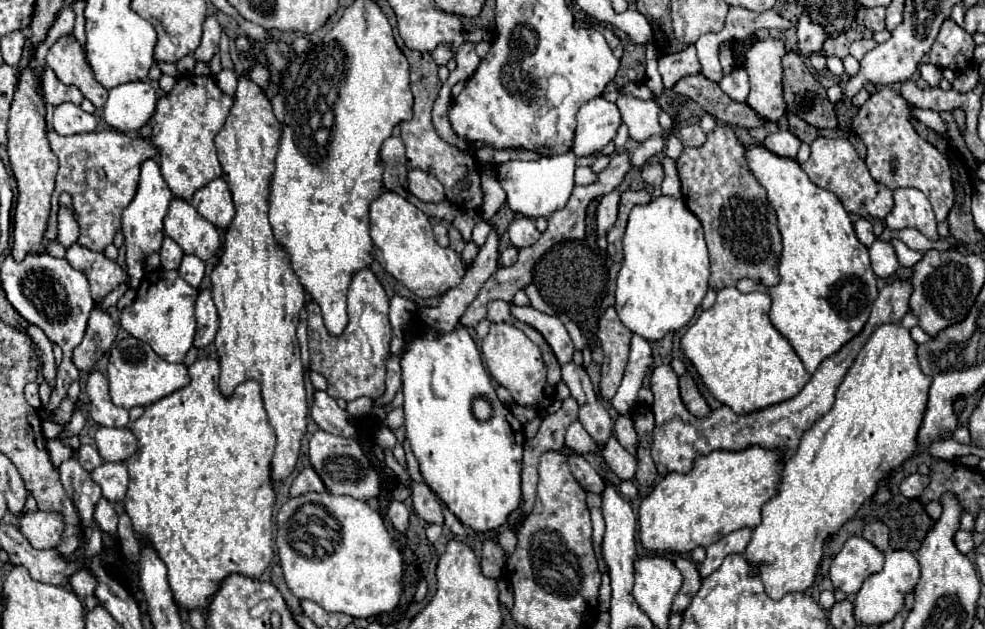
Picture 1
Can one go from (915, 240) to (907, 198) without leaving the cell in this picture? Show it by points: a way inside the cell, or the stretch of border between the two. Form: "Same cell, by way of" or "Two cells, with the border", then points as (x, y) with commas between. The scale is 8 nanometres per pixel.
Two cells, with the border (886, 229), (899, 231), (904, 229), (904, 227), (913, 227), (921, 232), (921, 234), (924, 234), (929, 240), (939, 241), (941, 239)

